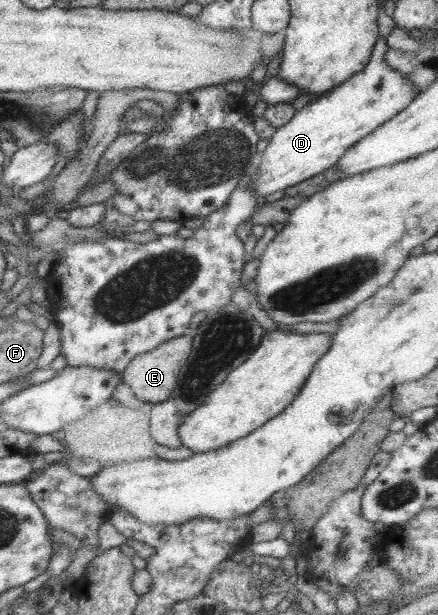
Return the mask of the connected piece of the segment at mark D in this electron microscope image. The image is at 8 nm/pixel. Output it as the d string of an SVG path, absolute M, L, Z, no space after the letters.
M378 37L373 46L370 59L363 69L354 73L351 77L347 77L343 83L339 83L333 89L322 93L315 101L297 110L291 116L289 122L276 128L275 133L271 134L268 139L267 147L259 155L250 177L248 177L248 189L254 194L255 198L267 196L275 191L285 190L287 187L306 181L314 177L315 174L333 167L335 162L343 157L347 148L370 134L384 121L389 120L396 113L405 109L405 106L411 102L411 99L417 93L415 93L415 87L407 77L397 73L395 69L391 69L383 61L386 48L385 39Z

